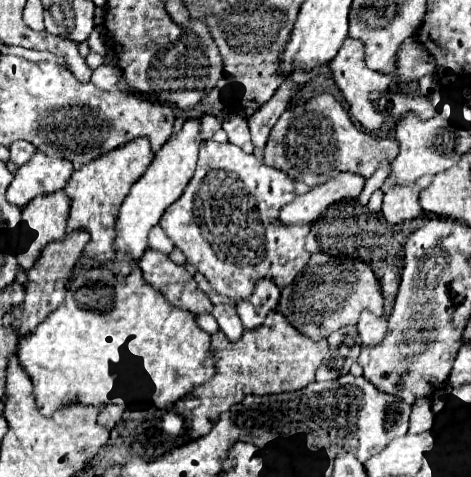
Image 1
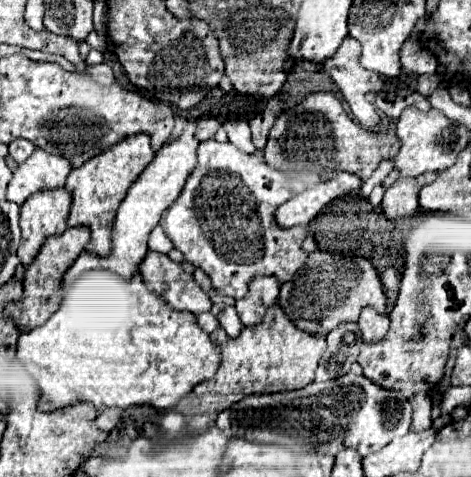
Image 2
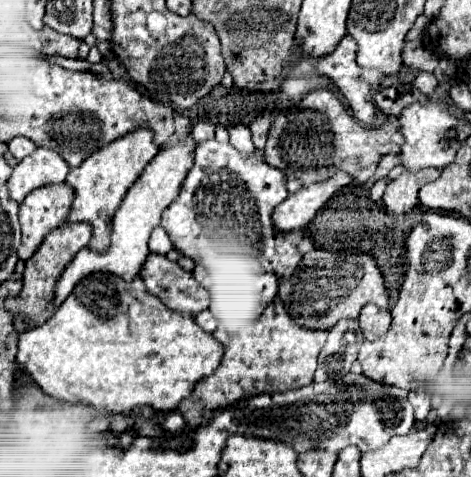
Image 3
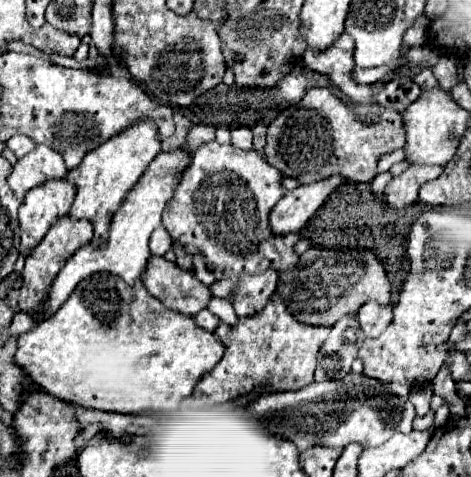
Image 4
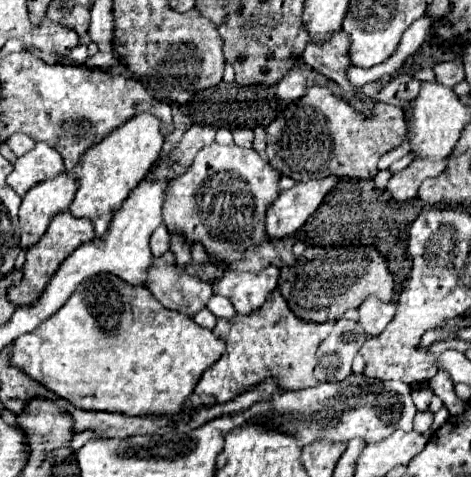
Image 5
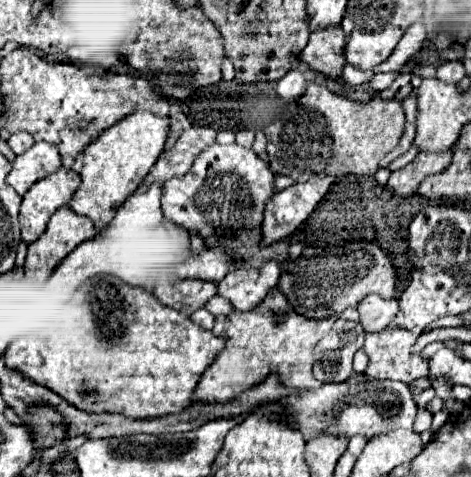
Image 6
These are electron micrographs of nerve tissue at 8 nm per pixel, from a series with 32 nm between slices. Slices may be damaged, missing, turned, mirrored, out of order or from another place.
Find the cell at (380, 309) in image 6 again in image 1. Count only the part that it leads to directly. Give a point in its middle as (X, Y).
(372, 330)

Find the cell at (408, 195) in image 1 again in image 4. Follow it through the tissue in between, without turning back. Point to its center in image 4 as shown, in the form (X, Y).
(403, 191)

